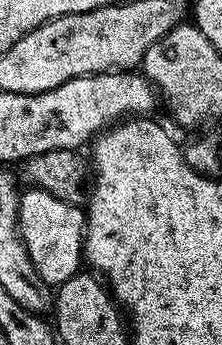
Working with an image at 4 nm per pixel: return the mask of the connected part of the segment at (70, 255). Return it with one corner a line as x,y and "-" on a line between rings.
29,188
21,194
17,230
21,233
31,264
35,264
39,276
48,286
56,288
82,269
86,217
82,207
55,200
55,196
42,190

